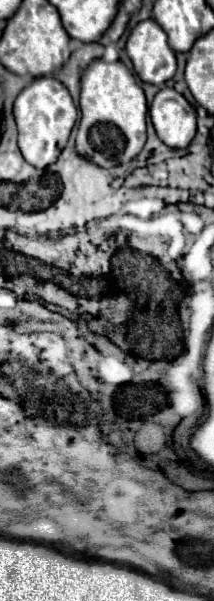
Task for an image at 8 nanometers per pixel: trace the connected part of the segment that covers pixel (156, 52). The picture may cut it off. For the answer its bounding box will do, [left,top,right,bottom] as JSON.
[126,18,176,86]

